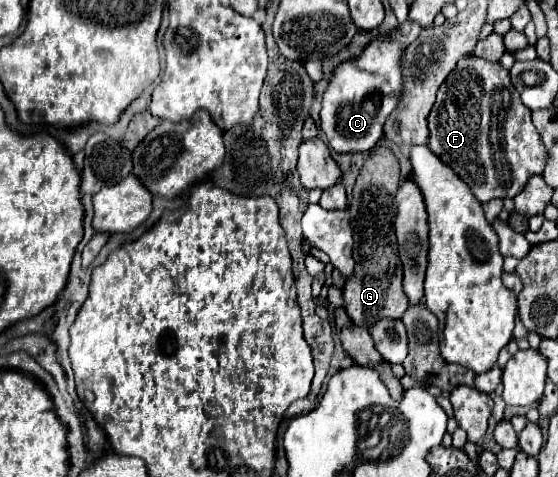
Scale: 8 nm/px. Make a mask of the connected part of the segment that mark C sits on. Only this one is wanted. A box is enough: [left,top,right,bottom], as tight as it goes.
[319,24,421,154]

